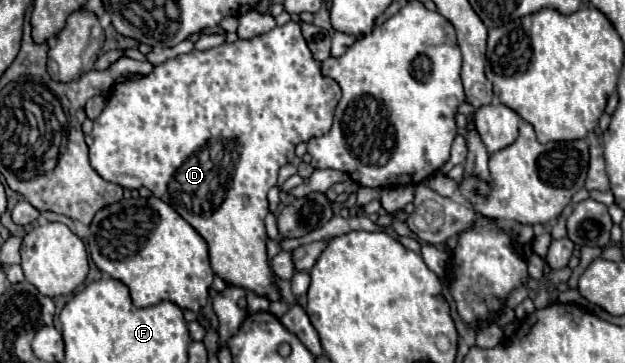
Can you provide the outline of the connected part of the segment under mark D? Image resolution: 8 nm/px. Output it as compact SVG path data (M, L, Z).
M290 20L288 24L276 26L274 30L254 36L250 40L236 40L232 44L224 42L224 44L204 50L204 52L192 50L188 54L180 54L176 58L170 58L170 60L158 64L150 74L144 74L140 80L126 80L126 82L114 84L112 94L108 96L106 108L94 120L94 128L92 128L94 144L90 146L90 164L104 180L118 184L122 188L128 188L128 190L148 188L156 198L170 204L206 240L214 274L218 274L232 286L246 286L248 290L254 290L256 294L268 296L270 300L278 300L280 294L278 294L276 286L272 284L272 272L270 272L268 258L266 258L266 228L264 228L264 218L268 214L266 194L272 186L276 186L278 170L284 164L292 162L296 144L308 142L314 136L318 138L330 130L332 116L338 106L338 98L342 98L342 88L338 86L338 82L334 82L332 78L326 78L322 74L320 62L310 54L310 48L308 48L306 40L302 38L300 22Z

